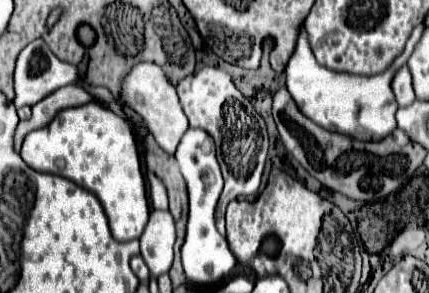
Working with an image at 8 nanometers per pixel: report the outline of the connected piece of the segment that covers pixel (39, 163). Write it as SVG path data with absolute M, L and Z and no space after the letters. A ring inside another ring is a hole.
M90 102L58 112L50 126L38 128L26 136L20 156L30 168L38 172L58 174L90 190L102 202L112 236L118 242L142 236L150 216L150 206L146 198L146 180L142 174L140 152L128 122L116 116L110 108Z

